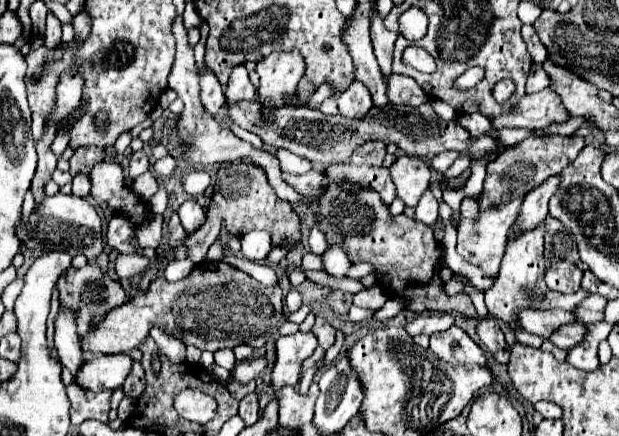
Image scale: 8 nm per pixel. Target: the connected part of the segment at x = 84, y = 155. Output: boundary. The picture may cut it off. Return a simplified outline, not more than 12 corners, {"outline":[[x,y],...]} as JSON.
{"outline":[[75,149],[73,173],[89,173],[105,159],[105,149]]}

